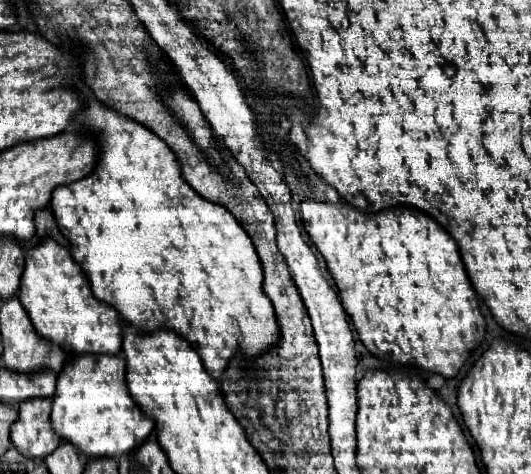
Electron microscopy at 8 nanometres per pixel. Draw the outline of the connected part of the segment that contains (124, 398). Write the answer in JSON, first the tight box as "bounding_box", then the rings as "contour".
{"bounding_box":[52,354,154,458],"contour":[[[86,354],[70,358],[58,372],[52,400],[52,426],[62,440],[72,442],[88,458],[118,458],[150,436],[154,420],[132,400],[122,356]]]}

